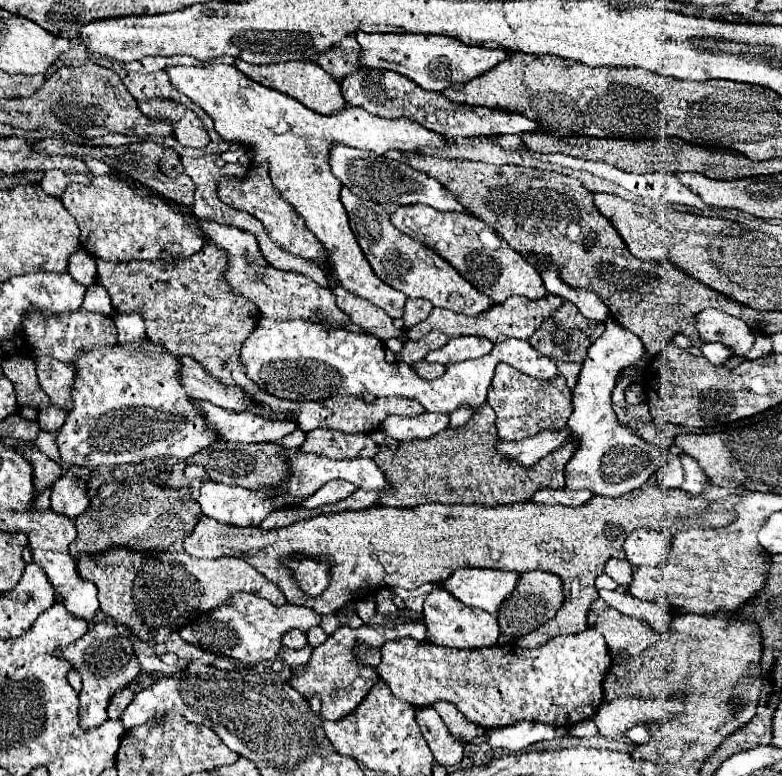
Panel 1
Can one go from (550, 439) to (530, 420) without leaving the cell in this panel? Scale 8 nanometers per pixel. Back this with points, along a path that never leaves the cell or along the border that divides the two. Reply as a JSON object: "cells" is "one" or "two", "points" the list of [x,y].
{"cells":"two","points":[[500,438],[507,441],[521,441],[523,438],[534,436],[537,432],[542,432],[543,430],[560,430],[567,427]]}

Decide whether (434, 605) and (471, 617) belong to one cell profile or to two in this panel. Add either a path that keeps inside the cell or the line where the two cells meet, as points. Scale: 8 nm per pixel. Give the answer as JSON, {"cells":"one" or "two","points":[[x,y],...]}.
{"cells":"one","points":[[456,615]]}

